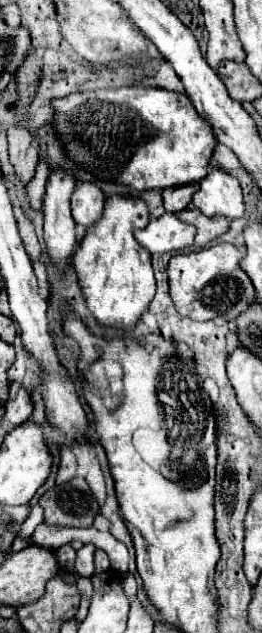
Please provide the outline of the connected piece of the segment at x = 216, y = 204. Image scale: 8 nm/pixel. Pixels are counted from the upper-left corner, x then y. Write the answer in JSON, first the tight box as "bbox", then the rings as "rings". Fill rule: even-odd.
{"bbox":[193,169,243,219],"rings":[[[211,169],[211,173],[199,183],[199,191],[193,195],[193,203],[207,217],[219,213],[229,219],[243,217],[241,185],[235,177],[221,169]]]}

